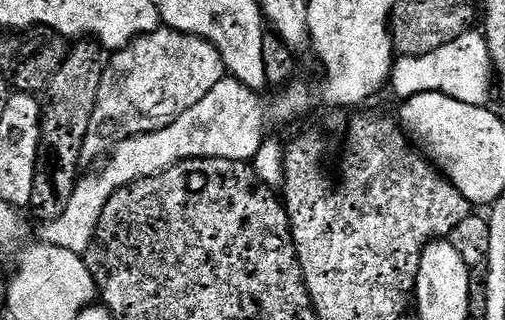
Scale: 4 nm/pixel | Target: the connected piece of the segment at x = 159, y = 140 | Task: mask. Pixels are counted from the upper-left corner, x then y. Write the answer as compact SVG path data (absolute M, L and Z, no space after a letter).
M225 77L200 100L200 104L192 104L184 116L180 116L168 128L160 128L151 134L137 134L135 138L125 138L114 147L112 153L105 159L103 168L99 174L91 178L83 177L77 188L72 192L72 200L68 200L68 208L64 208L64 216L60 220L52 220L40 234L41 241L47 246L56 248L68 248L72 252L85 255L87 248L94 242L94 233L98 230L98 221L104 212L104 204L112 200L112 196L120 188L131 186L141 178L151 178L160 172L164 172L170 166L178 162L186 162L190 158L223 158L224 160L236 160L237 162L250 162L260 152L262 143L267 141L266 134L266 110L255 91L249 90L244 84L240 84L235 78Z

